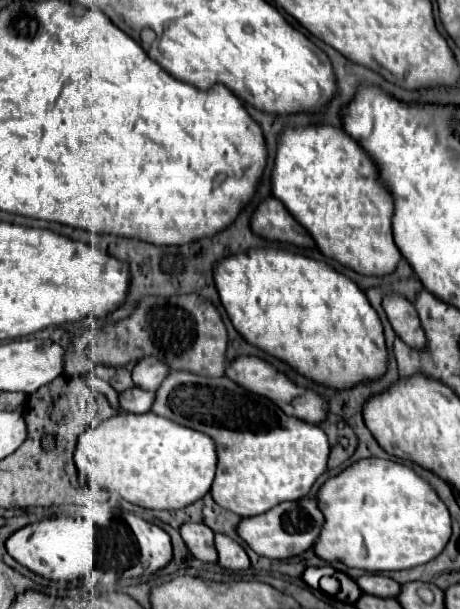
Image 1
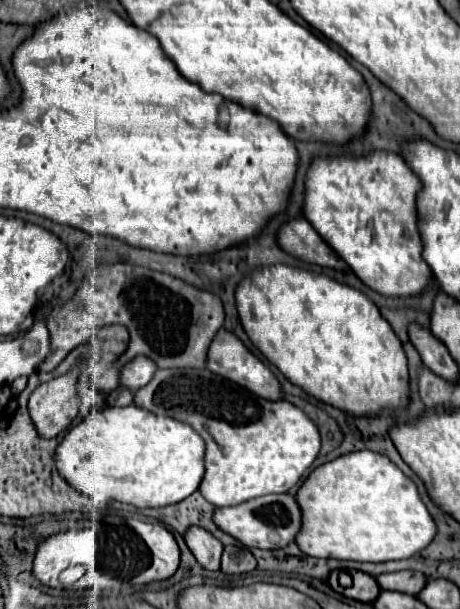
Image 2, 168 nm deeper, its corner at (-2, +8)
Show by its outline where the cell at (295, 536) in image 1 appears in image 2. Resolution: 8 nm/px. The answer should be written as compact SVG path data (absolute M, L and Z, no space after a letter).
M269 494L263 498L253 498L251 502L243 502L243 506L229 506L215 510L215 524L231 534L235 540L245 544L247 548L263 548L263 550L279 550L295 542L295 536L301 530L303 514L301 508L291 494Z

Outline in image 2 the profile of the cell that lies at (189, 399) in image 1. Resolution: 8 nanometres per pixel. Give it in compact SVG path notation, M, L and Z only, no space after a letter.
M195 368L157 370L155 380L135 392L135 404L193 426L207 442L205 478L199 486L215 506L237 506L265 494L289 492L321 452L315 422L287 400L271 402L241 386Z

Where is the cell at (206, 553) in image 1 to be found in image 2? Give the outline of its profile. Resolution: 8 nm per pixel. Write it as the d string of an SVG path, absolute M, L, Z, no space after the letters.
M191 526L185 532L185 542L197 562L207 568L207 570L219 570L219 560L223 552L223 544L205 528L201 526Z

